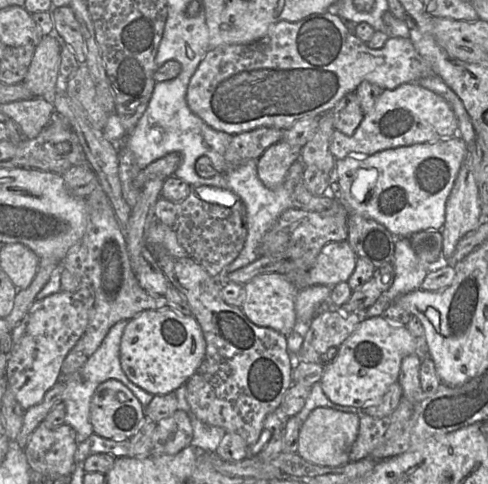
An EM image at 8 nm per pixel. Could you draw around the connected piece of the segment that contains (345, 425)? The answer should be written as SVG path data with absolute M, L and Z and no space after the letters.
M327 407L314 409L300 427L297 453L306 461L337 467L349 462L349 450L359 431L360 413L345 413Z

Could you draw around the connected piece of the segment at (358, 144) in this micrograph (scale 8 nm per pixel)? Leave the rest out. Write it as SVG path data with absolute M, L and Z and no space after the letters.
M406 83L395 89L383 90L374 107L364 115L363 120L352 135L344 135L339 131L334 131L330 139L329 149L337 160L346 157L360 159L383 150L435 142L456 135L459 135L458 120L448 102L418 83Z

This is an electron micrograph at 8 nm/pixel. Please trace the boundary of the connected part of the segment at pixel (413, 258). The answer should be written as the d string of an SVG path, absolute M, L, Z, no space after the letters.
M398 238L395 243L393 262L395 277L390 288L363 312L364 318L383 315L385 309L399 296L421 288L426 275L437 265L422 263L410 246L407 238Z

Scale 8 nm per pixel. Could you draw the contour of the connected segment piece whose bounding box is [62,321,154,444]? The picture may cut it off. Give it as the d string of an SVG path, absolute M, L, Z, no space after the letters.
M120 321L113 325L99 348L88 358L85 364L76 372L62 376L64 381L62 402L66 407L65 424L69 425L75 431L78 444L84 442L93 434L90 421L91 400L96 388L104 381L115 379L124 384L136 396L144 408L147 407L154 397L154 395L132 383L121 368L120 342L127 322L128 321Z

